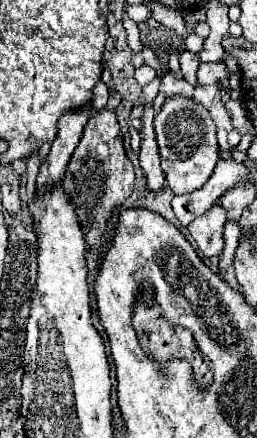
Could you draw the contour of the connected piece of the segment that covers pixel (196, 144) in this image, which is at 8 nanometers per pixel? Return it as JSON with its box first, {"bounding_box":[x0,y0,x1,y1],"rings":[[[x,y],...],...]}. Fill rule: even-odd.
{"bounding_box":[154,98,218,194],"rings":[[[168,98],[162,110],[154,118],[158,150],[162,158],[162,170],[166,182],[174,194],[188,194],[202,188],[214,172],[218,162],[218,140],[216,140],[216,126],[212,122],[210,112],[190,100],[190,98]]]}

